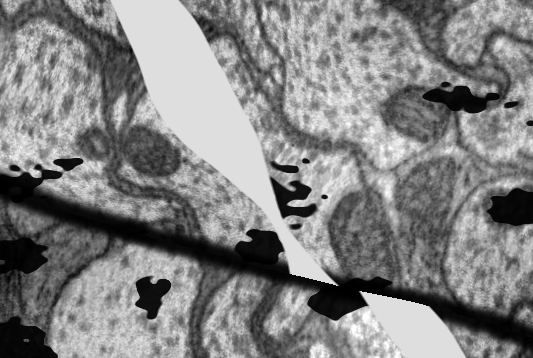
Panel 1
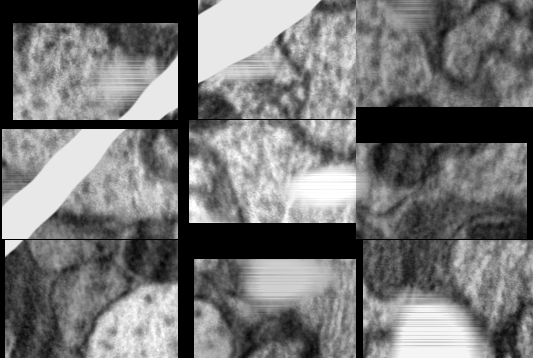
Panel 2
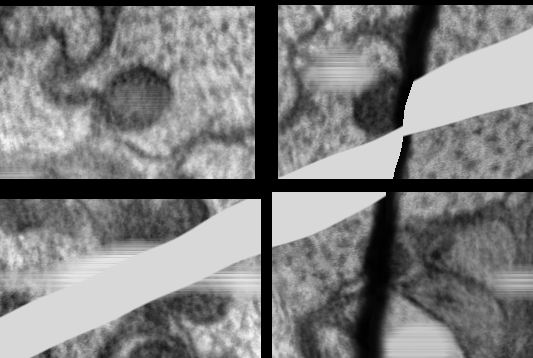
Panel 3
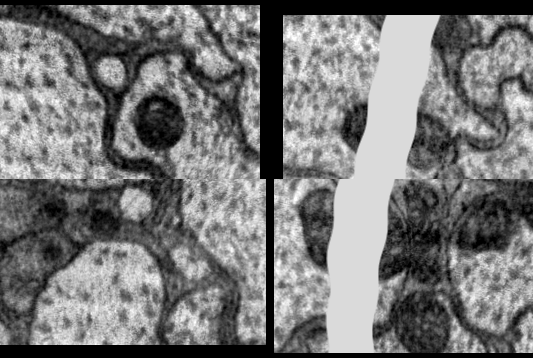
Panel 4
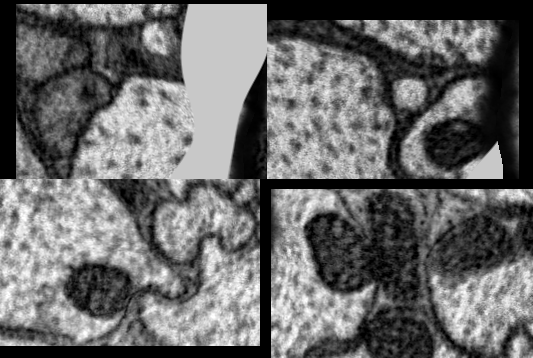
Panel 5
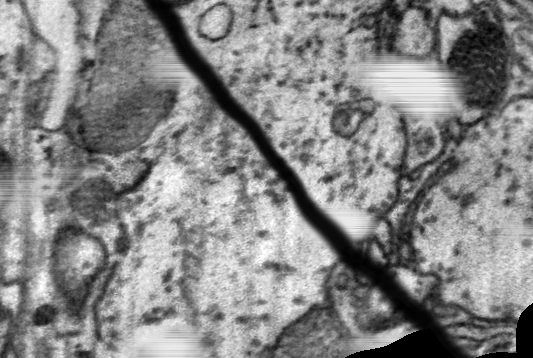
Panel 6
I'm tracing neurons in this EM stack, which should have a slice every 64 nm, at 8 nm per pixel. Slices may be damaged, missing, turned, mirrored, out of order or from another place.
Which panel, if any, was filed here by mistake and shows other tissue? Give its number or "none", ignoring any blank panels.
6

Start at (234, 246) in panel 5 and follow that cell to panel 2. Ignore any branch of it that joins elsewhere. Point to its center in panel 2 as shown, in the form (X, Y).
(490, 26)

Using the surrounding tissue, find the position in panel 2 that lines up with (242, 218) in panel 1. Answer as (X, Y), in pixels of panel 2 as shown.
(281, 194)

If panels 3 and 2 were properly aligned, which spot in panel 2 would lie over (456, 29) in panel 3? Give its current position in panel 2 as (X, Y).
(45, 72)

